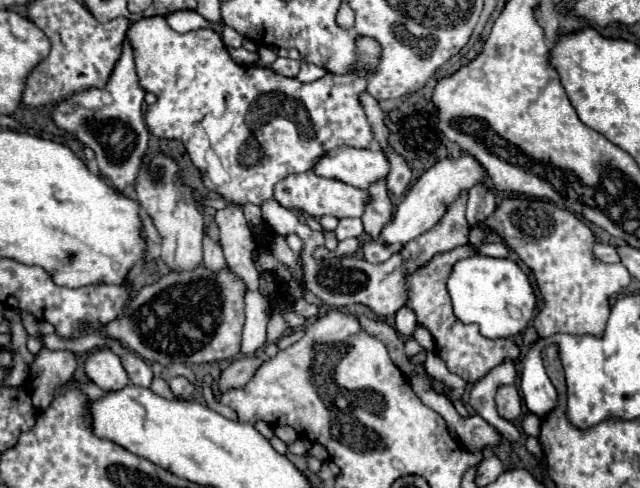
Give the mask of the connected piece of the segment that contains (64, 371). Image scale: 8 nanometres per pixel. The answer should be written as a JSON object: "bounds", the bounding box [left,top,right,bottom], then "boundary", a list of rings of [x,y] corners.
{"bounds":[28,348,76,410],"boundary":[[[42,348],[32,364],[32,374],[28,380],[28,392],[32,398],[32,406],[36,410],[48,408],[52,402],[52,392],[56,386],[66,384],[76,370],[76,356],[72,352],[50,352]]]}

